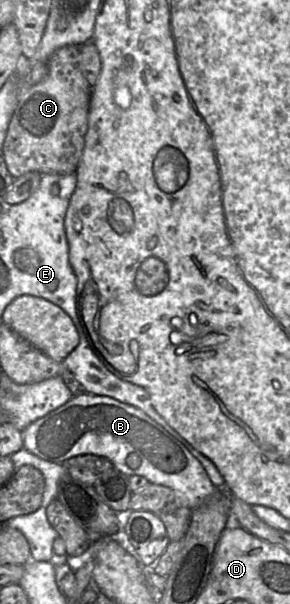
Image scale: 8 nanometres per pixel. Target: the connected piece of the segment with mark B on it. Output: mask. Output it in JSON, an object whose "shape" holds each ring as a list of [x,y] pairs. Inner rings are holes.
{"shape":[[[86,392],[73,396],[58,409],[30,424],[22,431],[22,435],[23,448],[43,460],[61,464],[70,458],[84,454],[106,457],[113,463],[114,469],[128,477],[139,475],[146,478],[150,484],[172,489],[181,503],[191,510],[201,506],[219,490],[210,481],[202,464],[181,442],[139,408],[108,396]]]}

